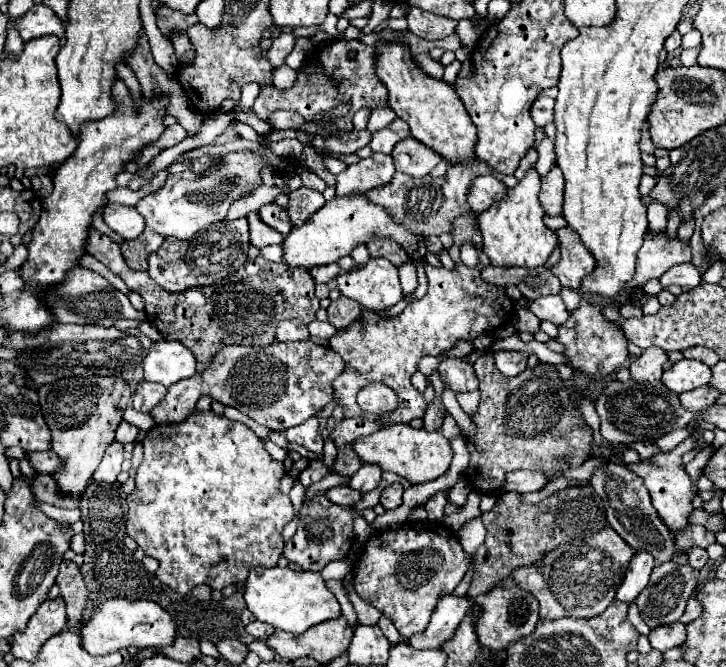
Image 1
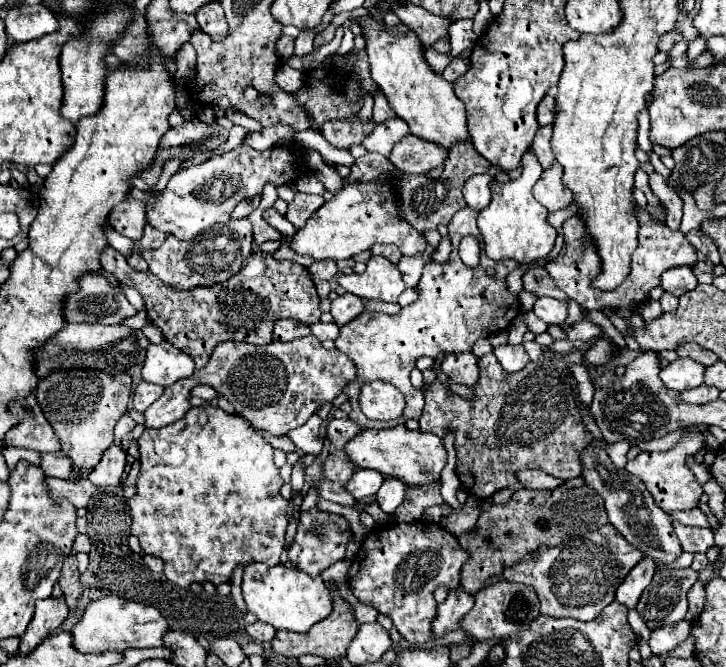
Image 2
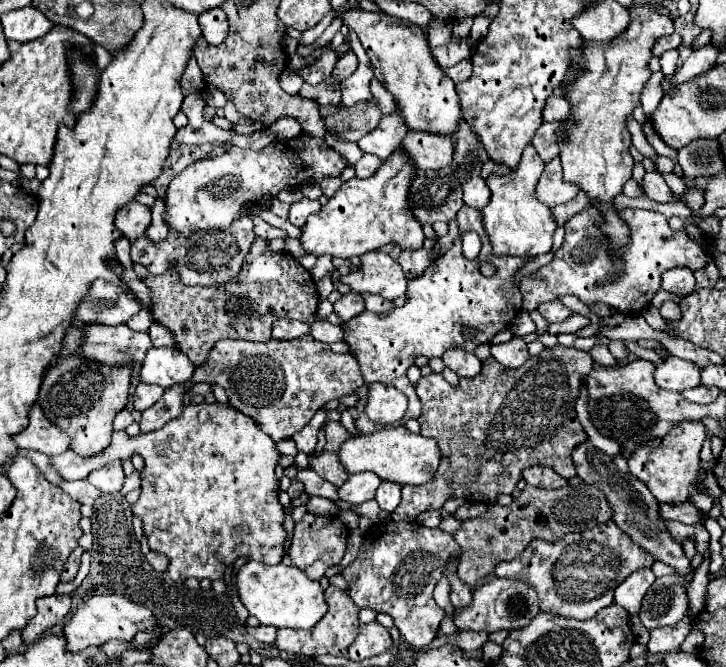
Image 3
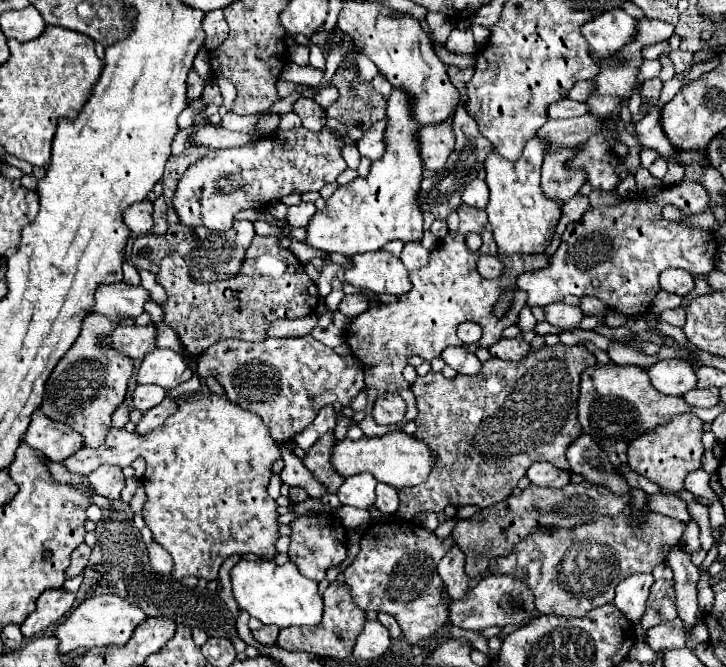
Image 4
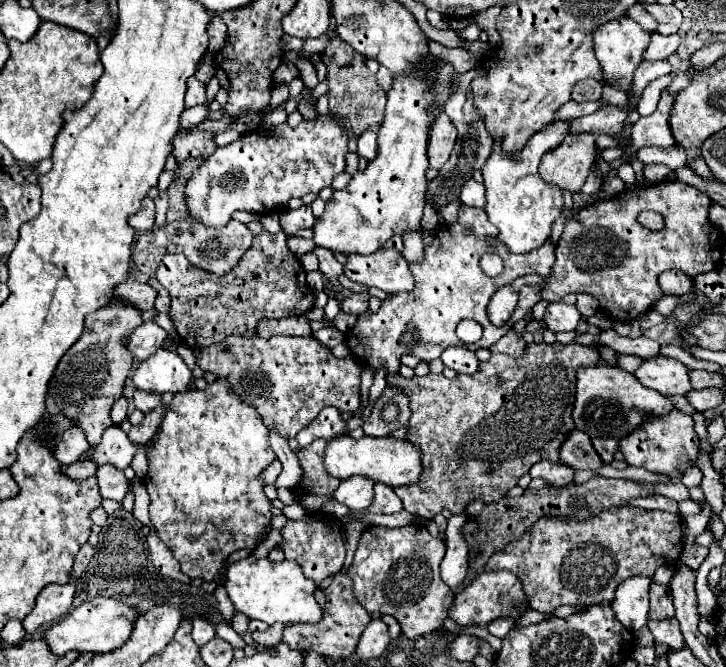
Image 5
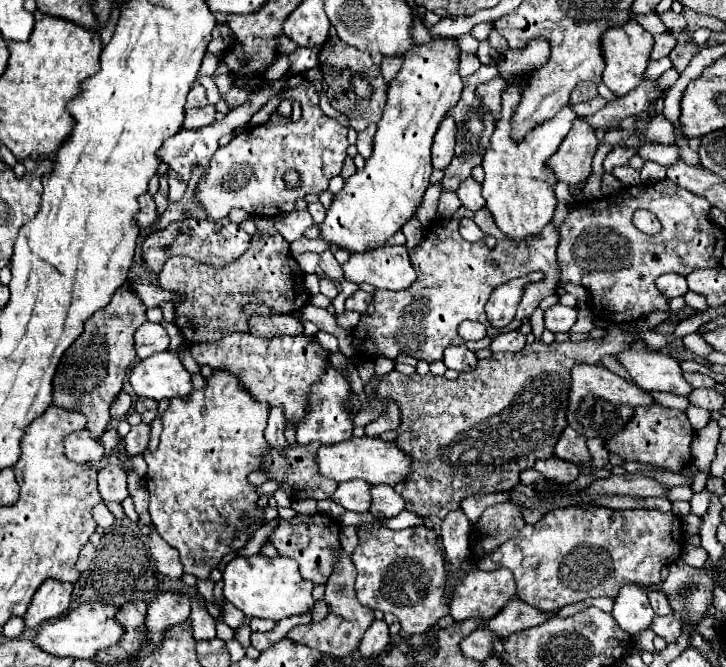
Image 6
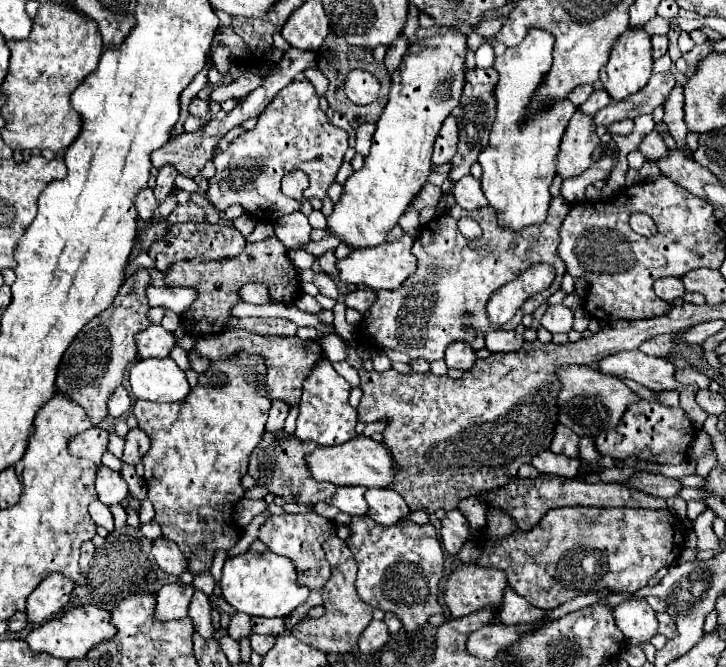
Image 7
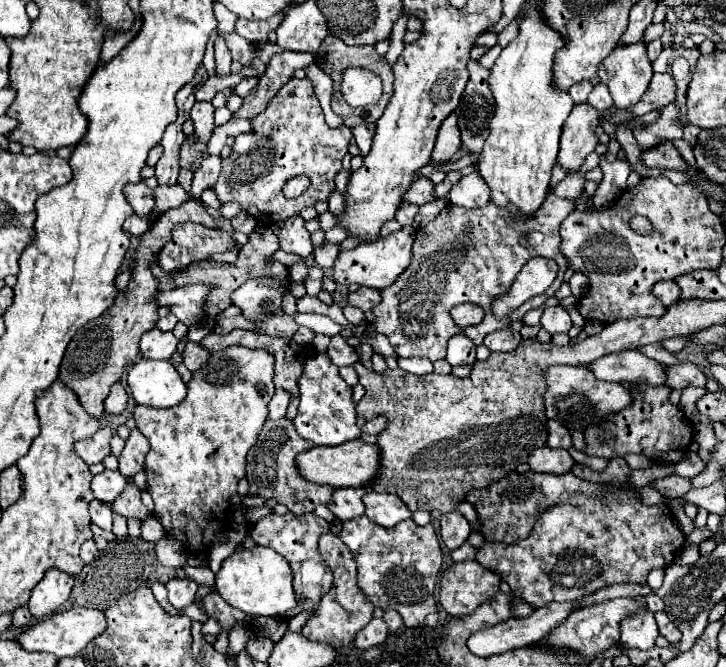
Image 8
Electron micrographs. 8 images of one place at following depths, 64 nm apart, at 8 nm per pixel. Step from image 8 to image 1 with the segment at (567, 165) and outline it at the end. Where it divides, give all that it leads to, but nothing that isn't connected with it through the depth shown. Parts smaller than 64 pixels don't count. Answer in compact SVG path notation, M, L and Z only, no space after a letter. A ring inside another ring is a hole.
M552 168L544 178L542 178L542 188L540 188L540 204L548 216L560 216L562 214L562 204L564 204L564 178L560 168Z

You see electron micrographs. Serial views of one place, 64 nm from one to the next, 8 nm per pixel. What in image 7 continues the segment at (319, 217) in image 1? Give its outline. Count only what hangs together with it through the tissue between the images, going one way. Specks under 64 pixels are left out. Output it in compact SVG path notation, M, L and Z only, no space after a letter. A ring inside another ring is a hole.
M452 32L436 34L408 46L400 68L392 74L388 104L376 122L372 150L362 170L346 180L344 192L328 216L326 230L350 248L382 244L428 182L432 174L430 156L434 138L442 122L460 102L466 50L466 36Z

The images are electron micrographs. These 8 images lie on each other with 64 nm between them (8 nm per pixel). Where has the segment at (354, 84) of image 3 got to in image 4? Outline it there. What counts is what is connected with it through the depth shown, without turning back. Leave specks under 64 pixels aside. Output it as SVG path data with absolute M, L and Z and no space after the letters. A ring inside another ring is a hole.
M358 49L356 51L356 61L358 65L358 74L359 78L362 81L367 81L373 79L378 73L379 70L376 65L365 55L363 55Z

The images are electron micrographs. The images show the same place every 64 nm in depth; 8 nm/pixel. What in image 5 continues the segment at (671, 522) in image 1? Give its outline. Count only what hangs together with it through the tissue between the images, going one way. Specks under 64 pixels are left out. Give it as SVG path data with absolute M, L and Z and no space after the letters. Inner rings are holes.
M674 410L666 416L658 416L656 420L646 420L642 428L620 440L620 452L626 456L626 462L630 466L642 466L654 474L668 476L670 482L676 484L682 480L688 468L696 466L696 460L700 456L700 438L694 430L694 418L680 410Z

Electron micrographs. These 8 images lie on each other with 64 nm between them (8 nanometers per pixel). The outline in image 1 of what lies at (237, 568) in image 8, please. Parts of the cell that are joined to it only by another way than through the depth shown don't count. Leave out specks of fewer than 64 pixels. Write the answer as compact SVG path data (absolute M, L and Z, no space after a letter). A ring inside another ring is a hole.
M254 568L246 580L244 586L244 600L248 610L266 624L272 624L274 628L302 634L308 628L334 620L342 616L340 604L334 598L334 594L326 588L324 578L316 572L306 570L292 570L292 568Z

